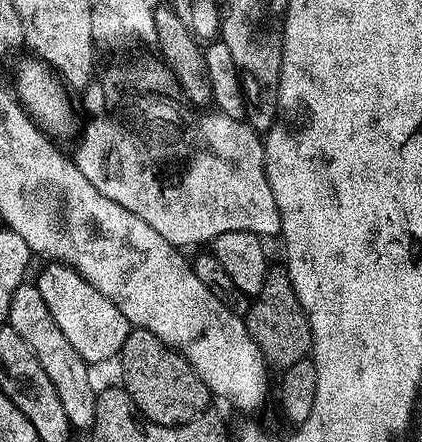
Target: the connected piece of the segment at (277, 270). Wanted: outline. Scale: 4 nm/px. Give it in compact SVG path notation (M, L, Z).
M269 265L264 276L264 286L261 288L256 302L249 308L246 321L248 323L248 331L250 336L258 344L258 348L262 352L264 361L269 367L275 368L277 371L283 372L286 368L290 368L290 364L298 364L298 360L309 357L312 349L312 333L310 332L310 323L306 312L302 308L302 304L298 304L298 296L294 292L294 288L290 284L290 276L287 269L283 265Z

